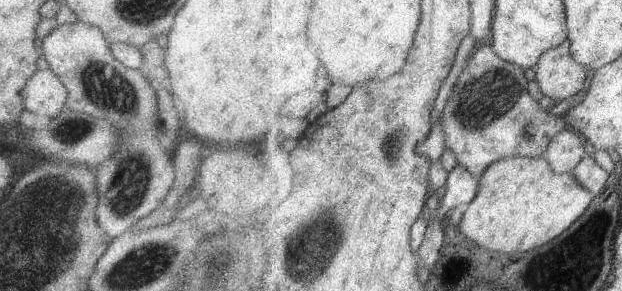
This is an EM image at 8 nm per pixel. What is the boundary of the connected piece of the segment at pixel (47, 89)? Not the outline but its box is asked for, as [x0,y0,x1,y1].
[23,68,65,118]

